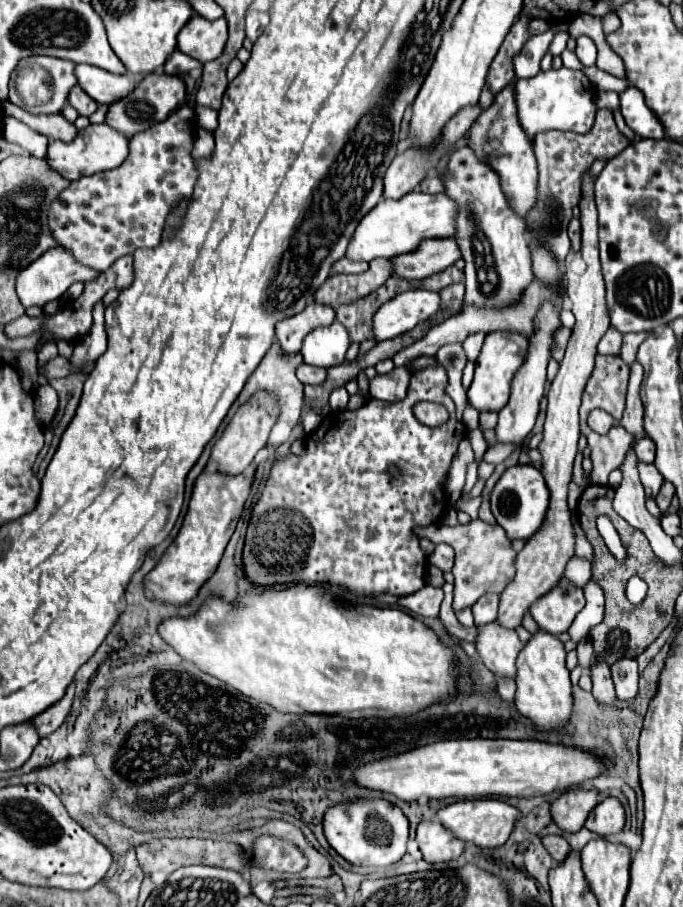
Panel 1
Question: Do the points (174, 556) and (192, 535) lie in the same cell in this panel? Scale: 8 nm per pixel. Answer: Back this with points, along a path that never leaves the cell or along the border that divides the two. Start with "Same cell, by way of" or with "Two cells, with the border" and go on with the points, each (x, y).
Same cell, by way of (192, 543)

